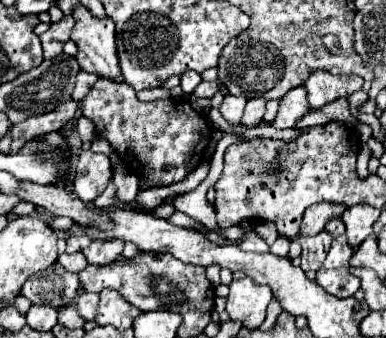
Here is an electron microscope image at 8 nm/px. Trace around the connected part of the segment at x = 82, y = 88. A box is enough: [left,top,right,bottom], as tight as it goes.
[72,70,98,102]

